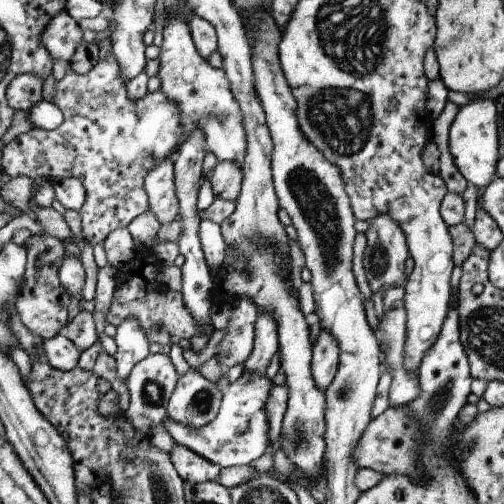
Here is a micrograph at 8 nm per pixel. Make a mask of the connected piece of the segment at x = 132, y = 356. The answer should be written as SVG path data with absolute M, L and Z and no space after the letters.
M129 317L120 325L114 339L118 344L118 351L114 355L117 361L117 372L132 374L134 368L151 355L152 340L136 317Z

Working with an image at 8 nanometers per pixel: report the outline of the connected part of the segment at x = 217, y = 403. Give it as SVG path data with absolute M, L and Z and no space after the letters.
M190 368L170 401L170 419L195 429L208 426L220 414L223 394L215 382Z

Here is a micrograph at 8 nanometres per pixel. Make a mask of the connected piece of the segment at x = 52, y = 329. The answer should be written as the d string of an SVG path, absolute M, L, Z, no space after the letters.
M32 235L29 240L29 269L26 284L17 296L17 307L26 326L46 340L60 334L70 322L70 306L73 294L61 281L61 268L67 256L66 242L52 235Z

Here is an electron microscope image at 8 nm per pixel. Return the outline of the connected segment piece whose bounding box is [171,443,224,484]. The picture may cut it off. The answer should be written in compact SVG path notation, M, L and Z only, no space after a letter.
M177 443L171 452L175 465L186 481L200 484L208 481L218 481L224 469L198 454L189 446Z

